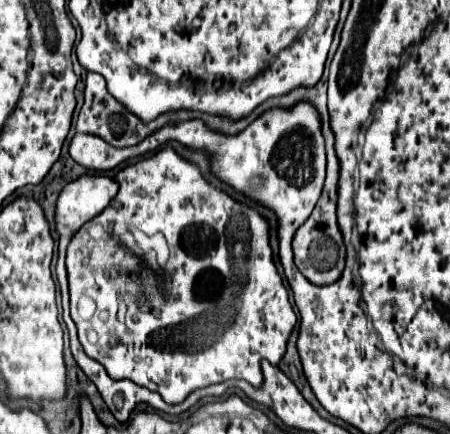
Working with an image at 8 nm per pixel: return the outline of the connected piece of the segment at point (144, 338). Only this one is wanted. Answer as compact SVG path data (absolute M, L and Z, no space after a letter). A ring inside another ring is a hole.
M164 147L156 155L120 169L114 181L120 189L112 199L112 207L106 207L100 217L88 221L72 235L66 255L70 311L84 353L96 359L112 379L130 379L140 387L148 387L160 393L168 405L182 403L196 389L230 379L244 379L256 389L262 387L264 375L260 361L268 359L272 365L278 365L286 353L286 341L296 327L286 287L272 259L268 223L264 217L250 205L210 185L202 177L198 165L180 157L172 147ZM128 225L140 228L148 236L158 231L164 233L170 247L168 299L164 299L160 307L154 307L154 317L152 311L148 317L146 311L126 309L134 307L134 297L142 297L136 285L136 257L122 249L112 234L136 253L135 239L127 231ZM176 285L186 285L186 291L172 289Z

